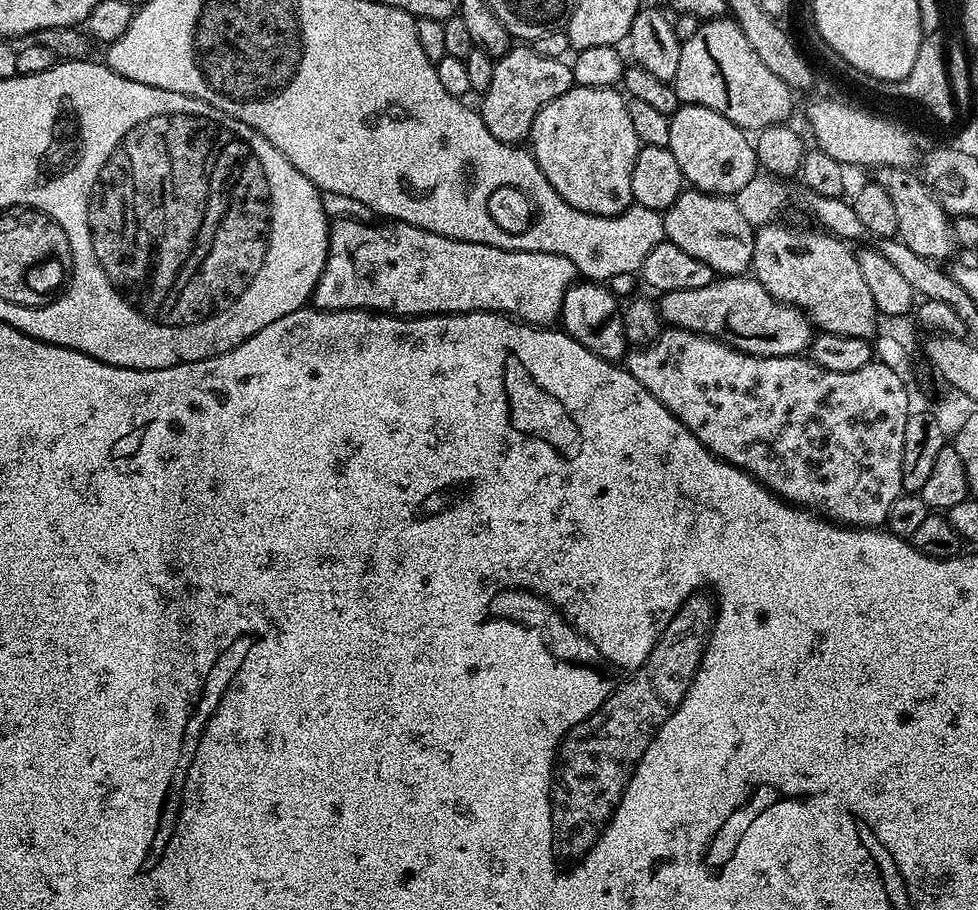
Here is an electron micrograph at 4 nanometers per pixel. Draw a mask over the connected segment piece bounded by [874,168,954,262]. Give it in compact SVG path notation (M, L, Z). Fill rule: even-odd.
M877 168L874 172L875 183L890 194L894 210L898 214L898 236L910 250L928 261L942 262L954 249L950 216L919 175L908 168Z

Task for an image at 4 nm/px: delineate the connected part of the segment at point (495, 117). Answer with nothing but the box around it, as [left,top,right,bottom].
[478,46,575,145]

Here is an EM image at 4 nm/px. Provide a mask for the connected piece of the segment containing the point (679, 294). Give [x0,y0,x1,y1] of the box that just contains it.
[659,275,814,356]

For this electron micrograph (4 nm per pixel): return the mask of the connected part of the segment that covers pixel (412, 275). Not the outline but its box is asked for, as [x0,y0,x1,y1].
[311,218,578,326]

